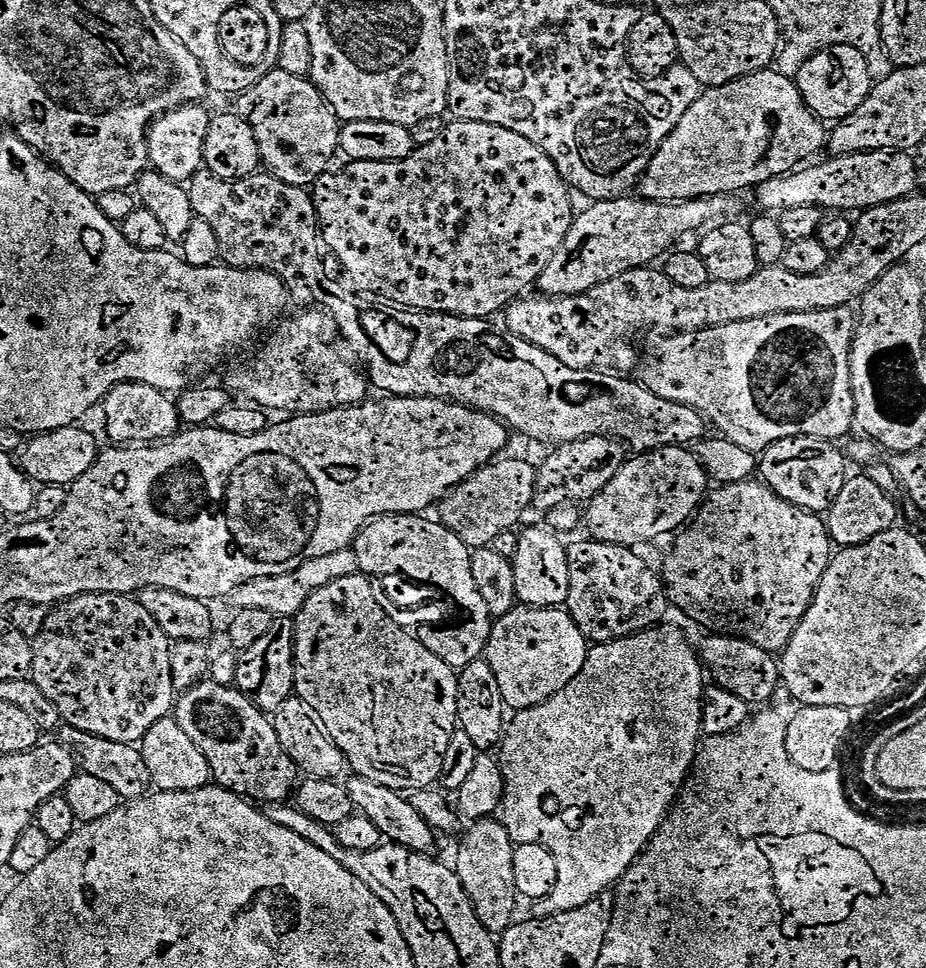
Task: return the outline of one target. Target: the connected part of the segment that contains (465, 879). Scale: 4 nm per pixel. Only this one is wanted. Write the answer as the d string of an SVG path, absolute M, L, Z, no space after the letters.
M487 818L477 820L464 832L460 849L456 852L454 871L462 882L474 910L478 914L478 922L486 926L486 930L493 934L503 934L517 919L516 900L518 901L517 884L514 882L514 837L507 833L499 819Z

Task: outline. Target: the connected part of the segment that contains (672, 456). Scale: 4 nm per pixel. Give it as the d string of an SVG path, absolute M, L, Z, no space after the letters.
M685 445L661 447L629 457L604 489L587 503L587 535L596 541L639 549L667 532L675 533L689 523L690 510L700 500L700 463L695 451Z

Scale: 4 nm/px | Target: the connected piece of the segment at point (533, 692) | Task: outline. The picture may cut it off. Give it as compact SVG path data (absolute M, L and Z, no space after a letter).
M538 608L508 612L492 625L486 663L502 690L509 709L533 708L562 690L582 670L588 657L589 637L567 611Z

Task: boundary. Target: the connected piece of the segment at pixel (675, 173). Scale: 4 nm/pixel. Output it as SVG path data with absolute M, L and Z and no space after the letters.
M761 70L730 81L728 84L709 87L708 91L702 93L701 97L690 106L690 110L686 110L686 114L682 114L678 126L674 126L674 130L664 139L662 146L658 146L658 150L654 154L650 166L644 171L644 175L639 177L639 195L645 200L675 202L677 200L697 200L703 196L717 196L723 192L742 192L755 189L757 184L764 184L767 180L772 180L775 176L789 175L793 170L799 169L805 162L816 158L811 158L811 156L818 155L823 148L826 148L830 140L829 133L826 131L826 128L824 132L823 127L825 128L825 125L821 119L808 108L807 103L804 101L797 81L781 75L778 71L769 70L768 72L768 70Z

